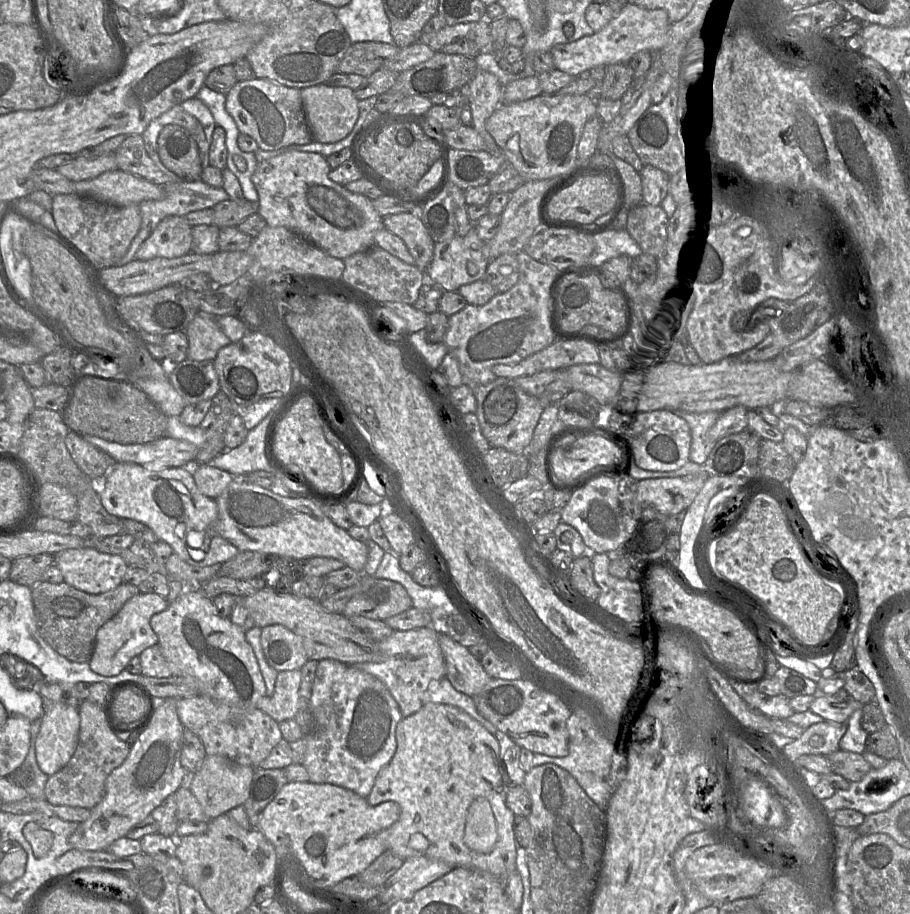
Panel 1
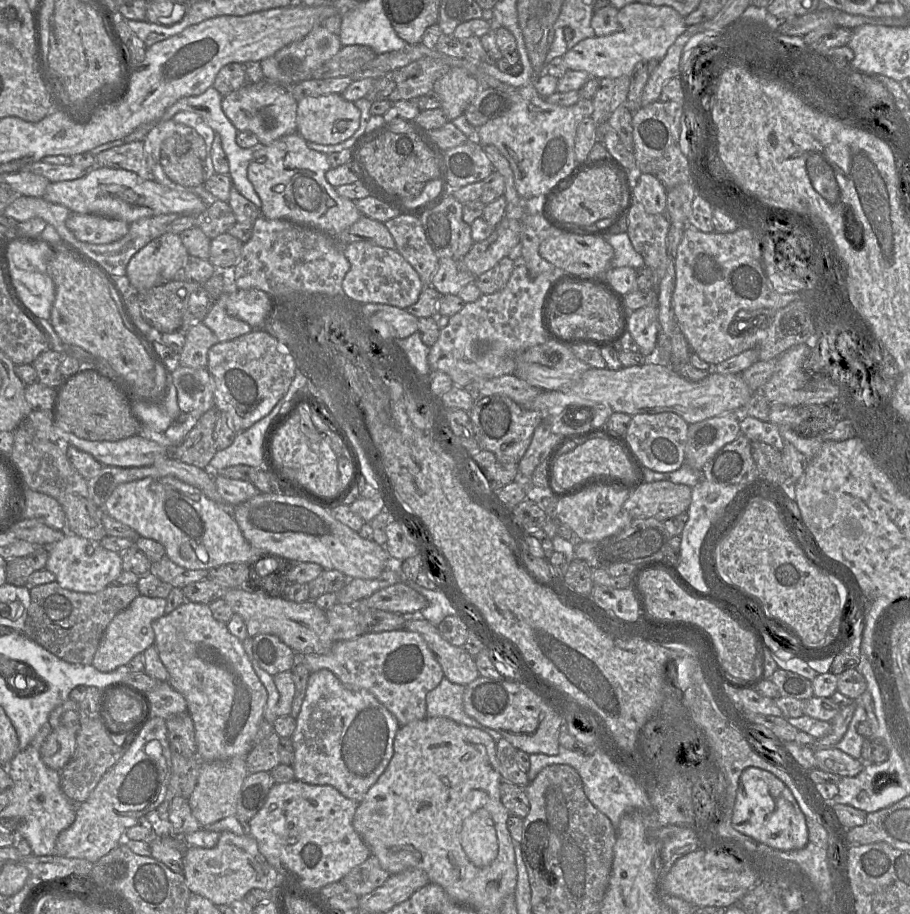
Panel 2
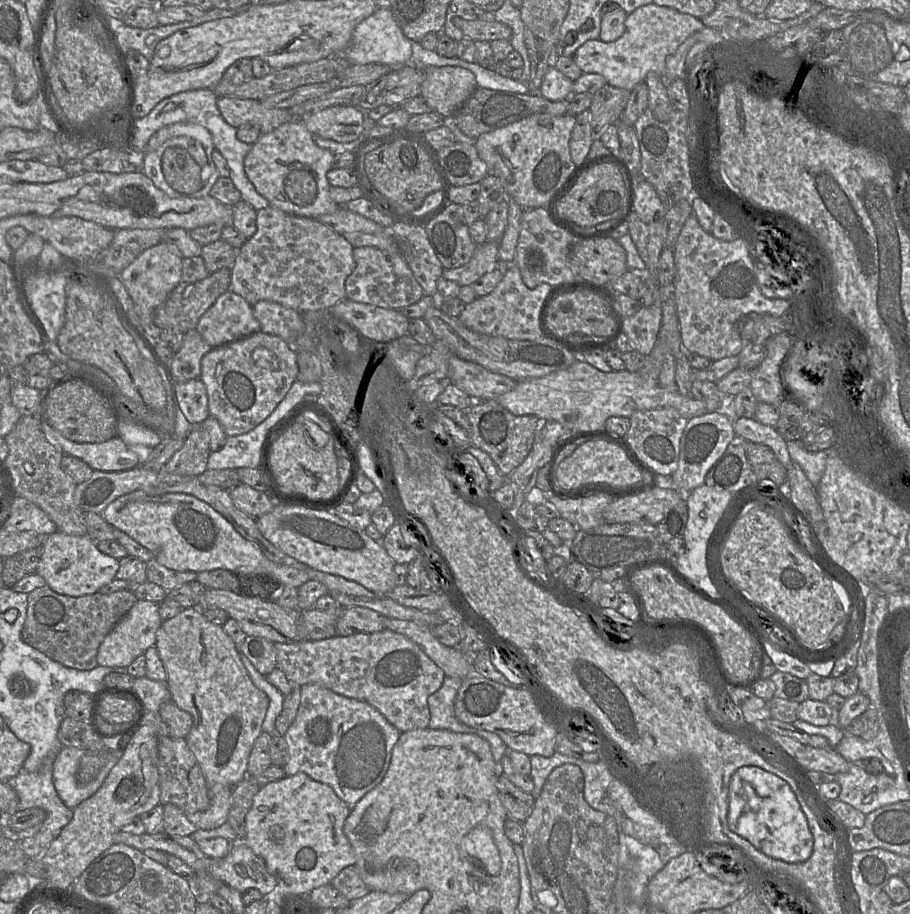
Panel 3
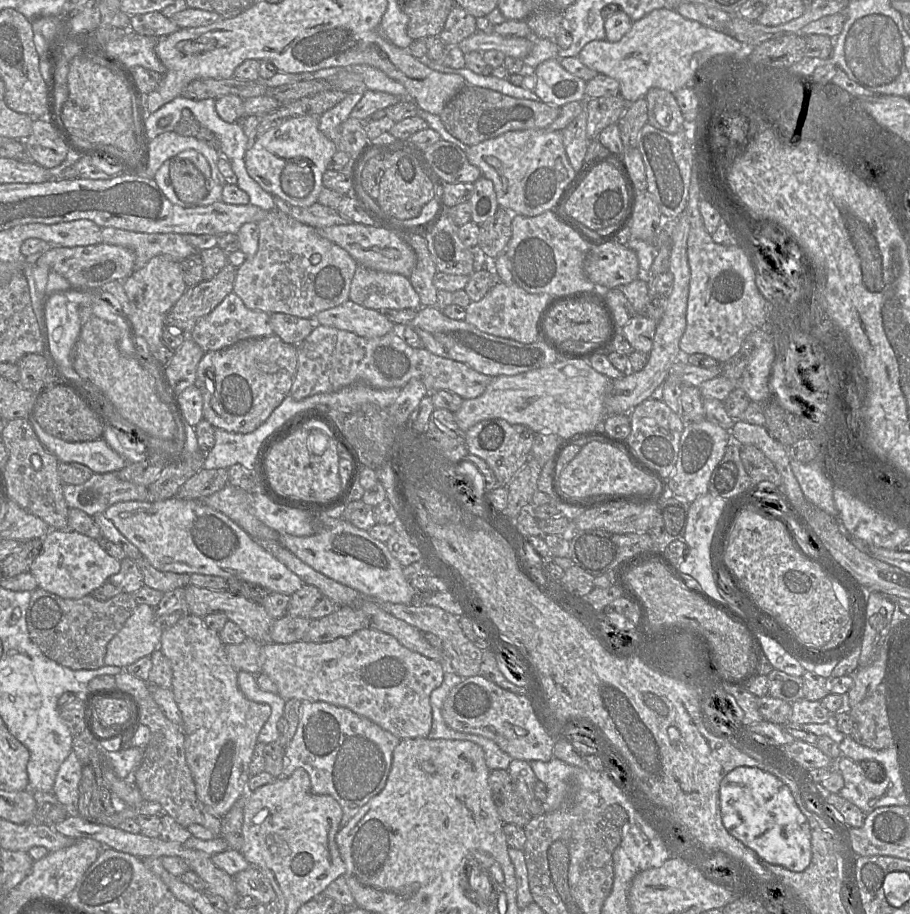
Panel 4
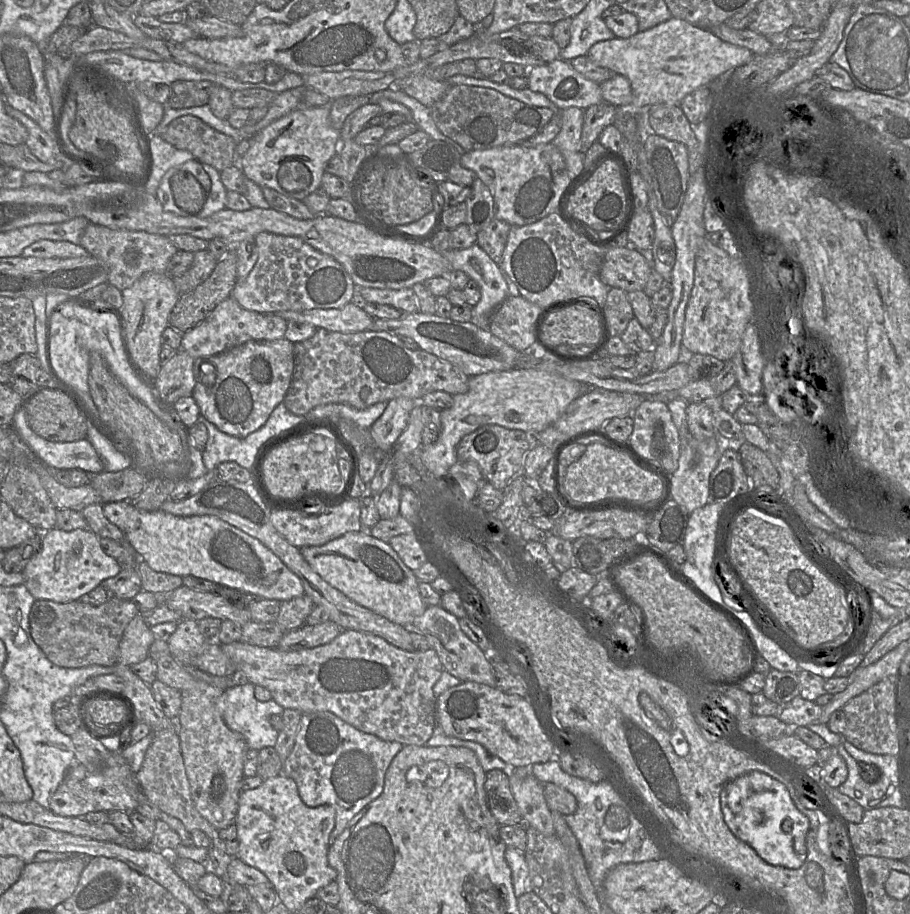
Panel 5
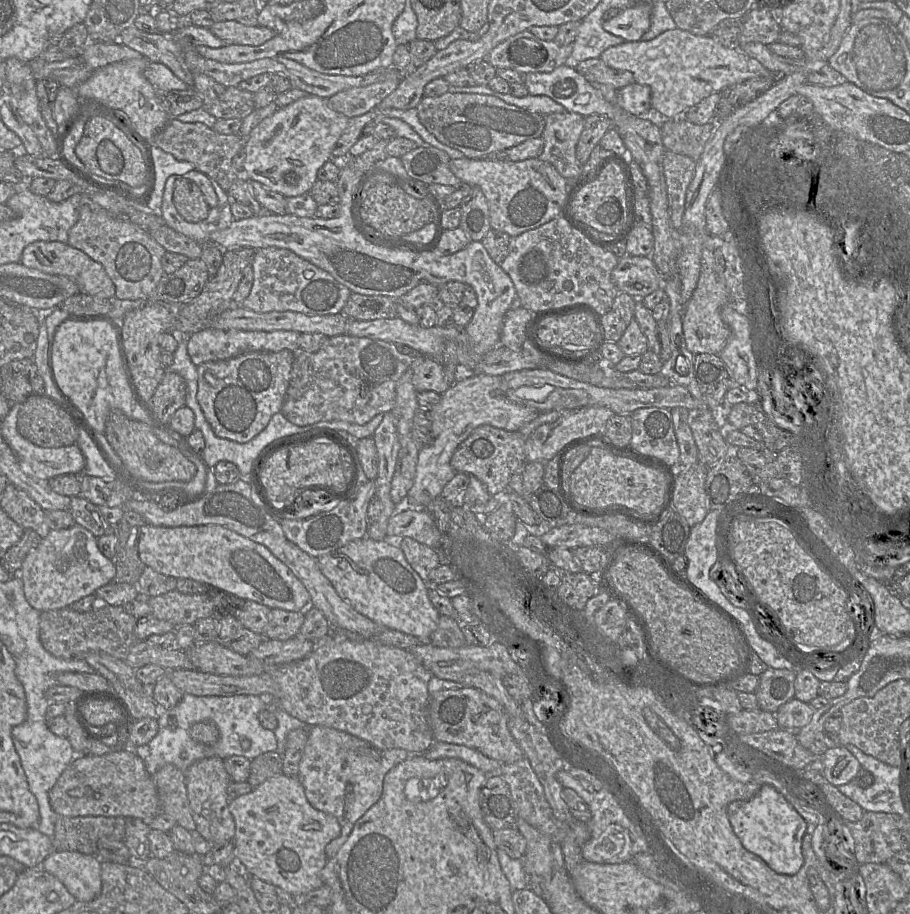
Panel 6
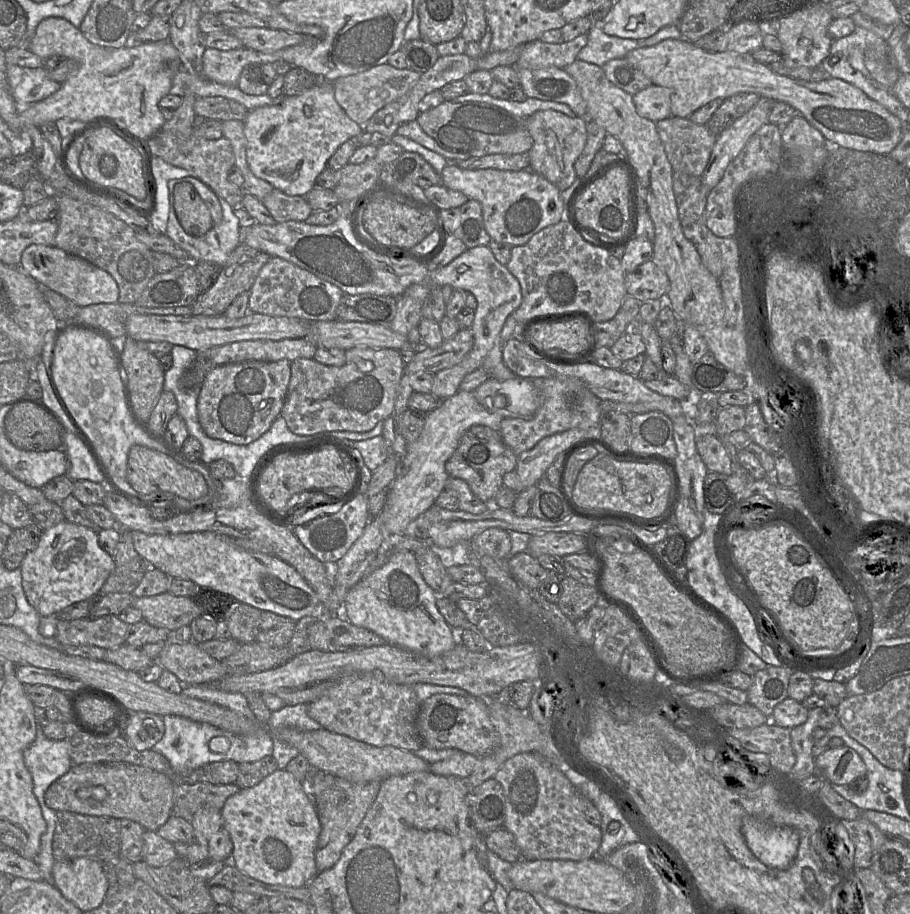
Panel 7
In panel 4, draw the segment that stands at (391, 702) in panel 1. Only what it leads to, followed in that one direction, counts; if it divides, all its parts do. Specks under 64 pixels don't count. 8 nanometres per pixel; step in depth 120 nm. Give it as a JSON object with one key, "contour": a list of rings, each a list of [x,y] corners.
{"contour":[[[323,701],[301,702],[301,717],[293,738],[285,747],[284,768],[279,778],[288,778],[297,768],[305,769],[310,776],[311,791],[314,794],[331,795],[340,804],[343,810],[343,826],[362,806],[383,790],[392,767],[394,749],[401,739],[348,708]]]}

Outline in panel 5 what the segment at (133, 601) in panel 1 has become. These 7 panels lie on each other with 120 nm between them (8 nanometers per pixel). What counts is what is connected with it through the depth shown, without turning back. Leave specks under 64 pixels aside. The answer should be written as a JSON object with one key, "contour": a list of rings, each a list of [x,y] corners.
{"contour":[[[142,613],[136,615],[124,630],[119,646],[118,663],[132,666],[148,657],[149,648],[156,639]]]}

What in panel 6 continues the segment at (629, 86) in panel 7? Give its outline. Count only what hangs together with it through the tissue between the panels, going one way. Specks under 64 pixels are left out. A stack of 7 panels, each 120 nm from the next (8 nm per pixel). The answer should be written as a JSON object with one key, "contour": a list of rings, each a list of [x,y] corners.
{"contour":[[[592,58],[575,64],[576,69],[591,83],[623,88],[635,83],[634,76],[627,70],[618,70],[606,65],[600,58]]]}

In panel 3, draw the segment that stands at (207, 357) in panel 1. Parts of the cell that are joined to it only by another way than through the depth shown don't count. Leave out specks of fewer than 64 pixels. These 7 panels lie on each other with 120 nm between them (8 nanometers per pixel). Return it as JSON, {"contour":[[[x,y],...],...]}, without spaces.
{"contour":[[[196,328],[187,331],[181,348],[173,355],[169,365],[175,381],[186,382],[199,378],[202,357],[211,349]]]}

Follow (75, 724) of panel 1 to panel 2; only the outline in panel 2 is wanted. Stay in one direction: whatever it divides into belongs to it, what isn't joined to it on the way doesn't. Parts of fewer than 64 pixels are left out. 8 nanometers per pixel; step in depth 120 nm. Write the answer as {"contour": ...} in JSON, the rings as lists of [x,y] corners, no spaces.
{"contour":[[[66,727],[53,729],[40,748],[44,764],[53,770],[62,771],[73,757],[76,735]]]}

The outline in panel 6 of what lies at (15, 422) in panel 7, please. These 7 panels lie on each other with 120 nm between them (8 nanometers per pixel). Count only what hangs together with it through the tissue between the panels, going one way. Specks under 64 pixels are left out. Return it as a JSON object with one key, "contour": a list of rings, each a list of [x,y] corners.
{"contour":[[[32,394],[20,403],[17,430],[39,447],[60,448],[76,444],[79,423],[56,401]]]}

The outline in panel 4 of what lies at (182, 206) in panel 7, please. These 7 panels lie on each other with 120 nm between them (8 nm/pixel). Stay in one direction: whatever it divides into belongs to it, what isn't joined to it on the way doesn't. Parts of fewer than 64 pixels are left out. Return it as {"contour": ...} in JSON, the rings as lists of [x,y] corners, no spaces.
{"contour":[[[177,159],[171,163],[169,178],[178,198],[188,204],[198,203],[209,192],[202,173],[187,159]]]}

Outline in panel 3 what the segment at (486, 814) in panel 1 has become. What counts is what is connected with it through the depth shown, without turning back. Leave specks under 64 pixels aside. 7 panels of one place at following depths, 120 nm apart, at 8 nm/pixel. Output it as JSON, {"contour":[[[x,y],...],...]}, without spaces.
{"contour":[[[477,826],[466,834],[463,847],[473,858],[484,864],[487,874],[496,876],[501,870],[501,857],[492,833],[485,826]]]}

